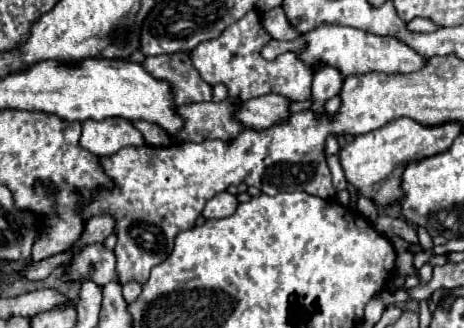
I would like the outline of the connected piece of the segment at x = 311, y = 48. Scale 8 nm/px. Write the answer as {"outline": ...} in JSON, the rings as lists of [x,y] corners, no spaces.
{"outline":[[[333,24],[319,26],[293,42],[271,40],[263,48],[263,58],[273,60],[275,56],[279,56],[287,50],[297,52],[299,58],[311,68],[315,68],[319,62],[337,66],[343,72],[343,76],[365,74],[365,72],[373,72],[373,70],[387,72],[387,74],[393,74],[393,72],[409,74],[409,72],[421,70],[429,62],[429,58],[425,58],[423,54],[419,54],[417,50],[413,50],[411,46],[407,46],[403,40],[399,40],[395,36],[379,36],[379,34],[371,34],[367,30],[359,30],[359,28],[351,28],[351,26],[333,26]]]}

